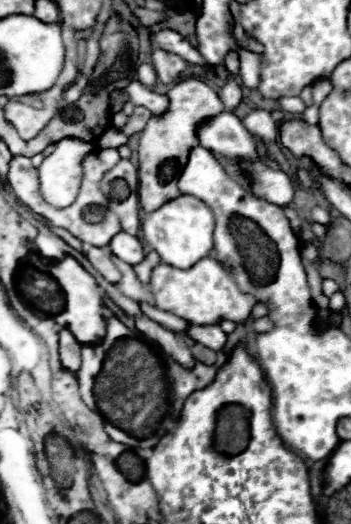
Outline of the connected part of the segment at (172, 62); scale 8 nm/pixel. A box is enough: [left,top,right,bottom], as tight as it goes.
[152,48,186,84]

